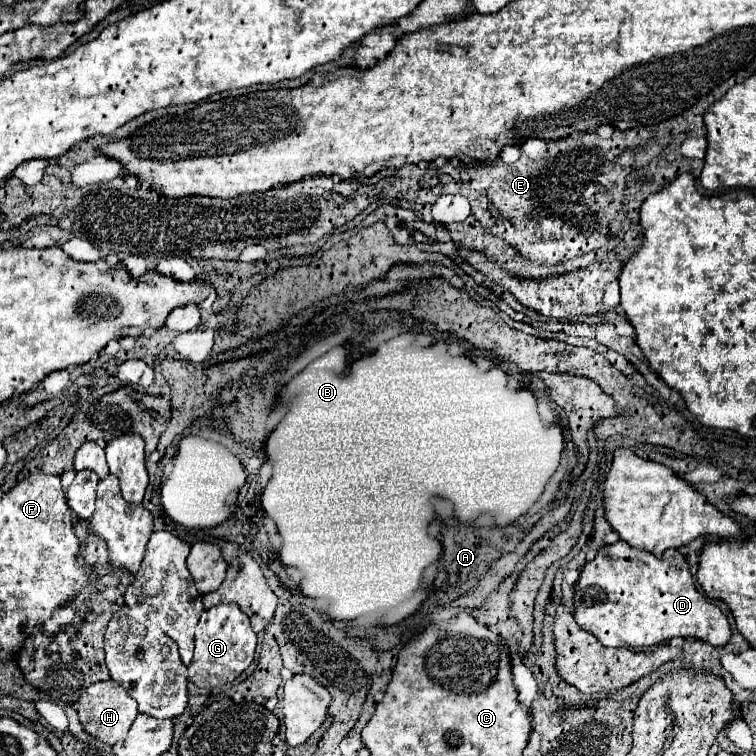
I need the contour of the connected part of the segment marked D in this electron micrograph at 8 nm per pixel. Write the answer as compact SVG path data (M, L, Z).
M623 540L611 546L603 546L597 552L597 556L583 566L573 598L575 598L573 614L577 624L587 632L591 632L603 646L647 648L663 644L673 636L683 636L683 638L703 640L715 648L721 648L731 638L731 626L725 612L697 590L689 564L679 550L669 550L665 552L663 558L657 558L647 550L631 548Z

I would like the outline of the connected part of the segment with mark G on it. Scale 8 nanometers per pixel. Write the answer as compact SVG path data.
M219 604L201 612L195 628L195 654L187 666L187 678L199 688L215 688L233 682L253 662L257 634L251 630L247 614L237 604Z

